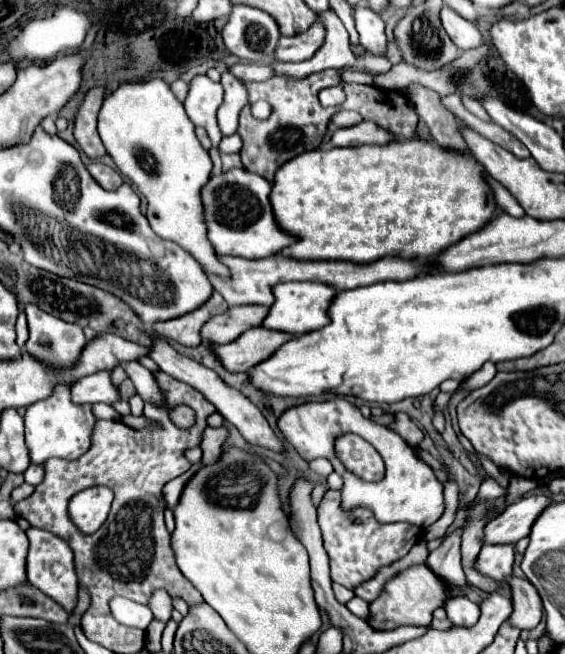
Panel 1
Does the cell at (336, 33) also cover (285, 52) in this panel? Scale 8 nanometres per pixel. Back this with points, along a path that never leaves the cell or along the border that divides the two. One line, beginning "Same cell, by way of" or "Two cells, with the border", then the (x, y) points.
Two cells, with the border (273, 60), (303, 62), (316, 55), (316, 52), (320, 50), (326, 39), (326, 25), (319, 17)

